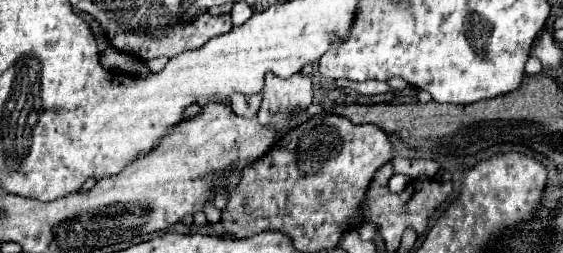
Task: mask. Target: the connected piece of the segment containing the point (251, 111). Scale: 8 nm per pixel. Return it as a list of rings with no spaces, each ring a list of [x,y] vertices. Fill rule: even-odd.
[[[261,93],[251,95],[251,97],[233,95],[233,99],[231,99],[231,109],[233,109],[237,115],[241,115],[241,117],[255,117],[255,115],[259,113],[261,99],[263,99]]]

